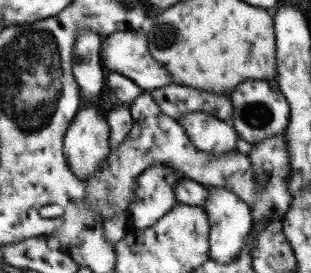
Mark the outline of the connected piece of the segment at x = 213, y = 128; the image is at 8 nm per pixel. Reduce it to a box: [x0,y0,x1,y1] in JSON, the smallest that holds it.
[179,111,238,155]

